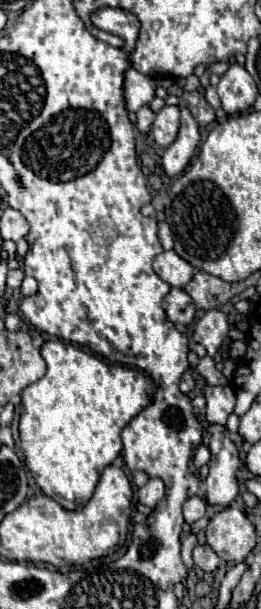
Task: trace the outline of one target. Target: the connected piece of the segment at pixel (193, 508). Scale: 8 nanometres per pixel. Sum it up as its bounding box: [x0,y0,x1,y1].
[183,495,207,525]

